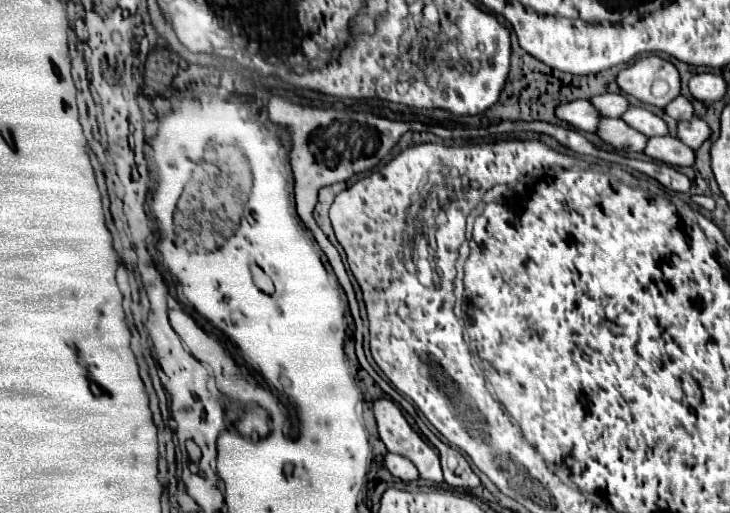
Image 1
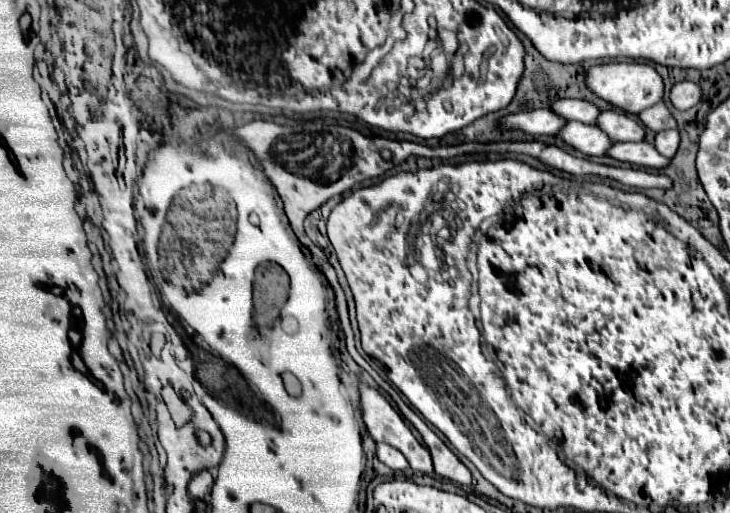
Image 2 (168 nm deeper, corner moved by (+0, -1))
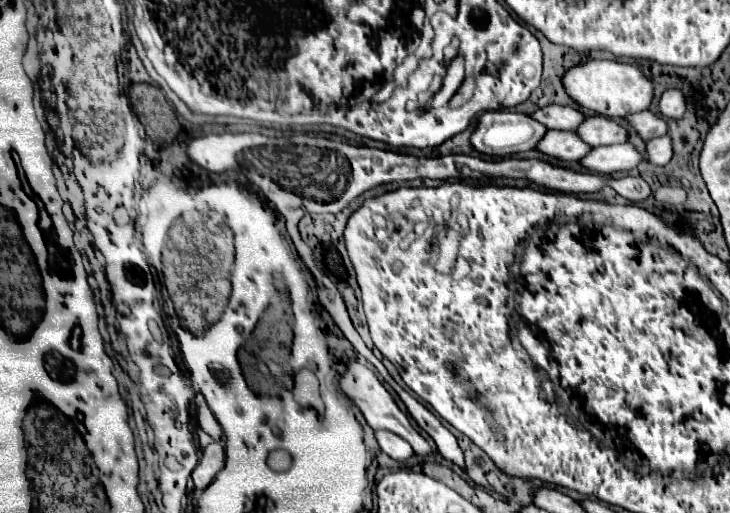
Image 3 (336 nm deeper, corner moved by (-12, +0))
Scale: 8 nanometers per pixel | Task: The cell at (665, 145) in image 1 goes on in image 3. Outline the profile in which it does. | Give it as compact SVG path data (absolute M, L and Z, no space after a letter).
M622 143L622 145L608 145L608 147L596 147L592 153L584 155L580 159L580 165L596 175L612 175L618 171L630 171L634 169L644 155L640 155L634 145Z

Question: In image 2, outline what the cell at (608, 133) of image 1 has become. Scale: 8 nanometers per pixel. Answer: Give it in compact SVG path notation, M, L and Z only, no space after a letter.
M568 122L568 126L564 126L564 130L558 136L566 144L574 146L576 150L588 156L604 156L616 144L596 124L582 124L582 122Z

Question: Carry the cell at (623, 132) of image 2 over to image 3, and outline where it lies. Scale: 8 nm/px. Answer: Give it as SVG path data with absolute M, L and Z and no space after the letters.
M594 115L594 117L588 117L586 121L582 121L574 133L576 133L584 143L588 143L590 147L624 143L624 141L628 139L624 127L620 127L620 125L614 123L612 119L600 117L600 115Z

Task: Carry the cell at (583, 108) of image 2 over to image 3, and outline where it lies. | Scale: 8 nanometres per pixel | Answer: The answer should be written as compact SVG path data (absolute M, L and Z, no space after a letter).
M548 105L542 107L530 117L538 123L542 123L546 129L558 129L558 131L574 131L580 121L584 121L584 115L572 107L562 107L562 105Z

